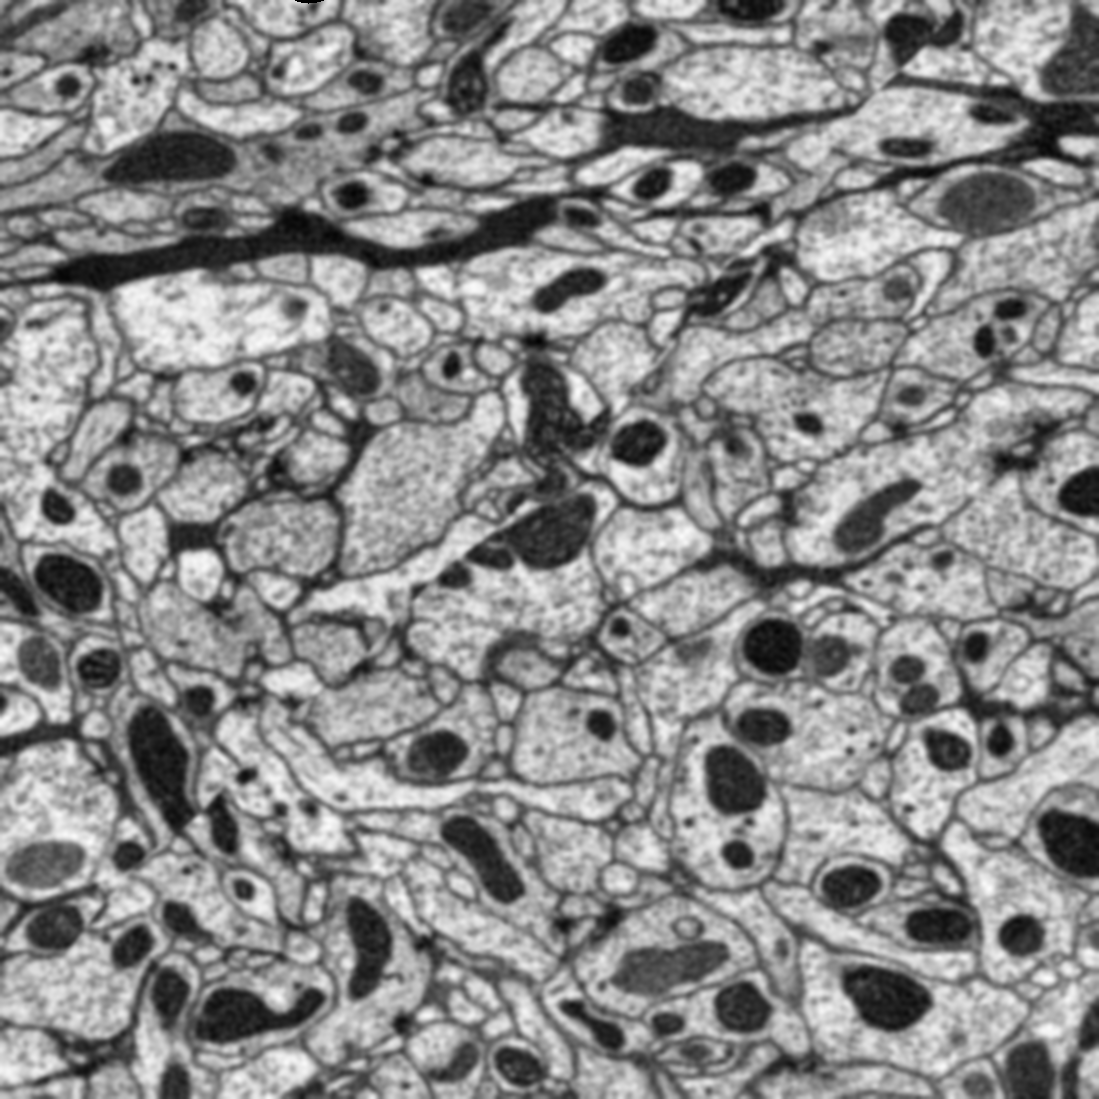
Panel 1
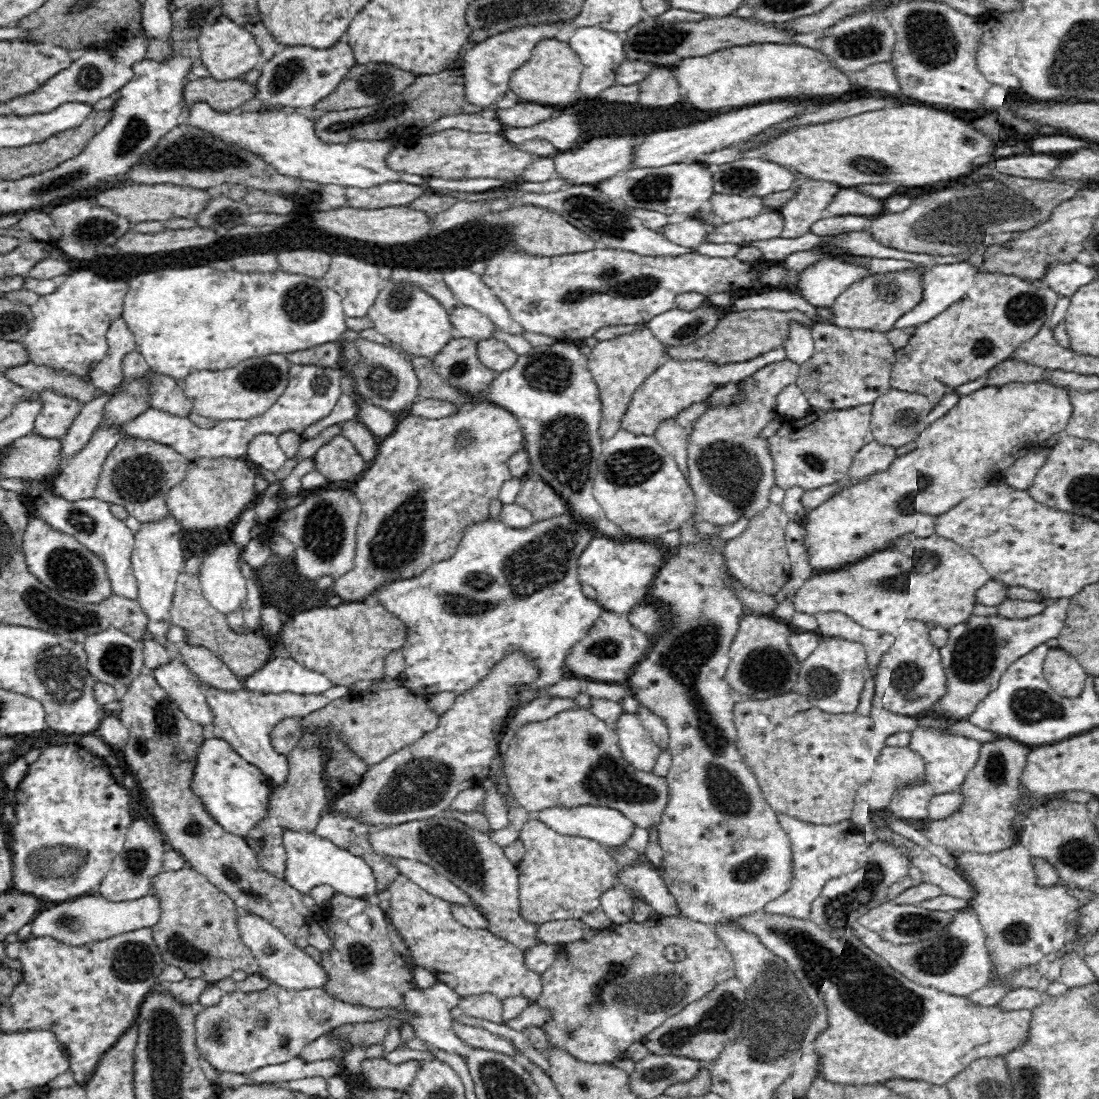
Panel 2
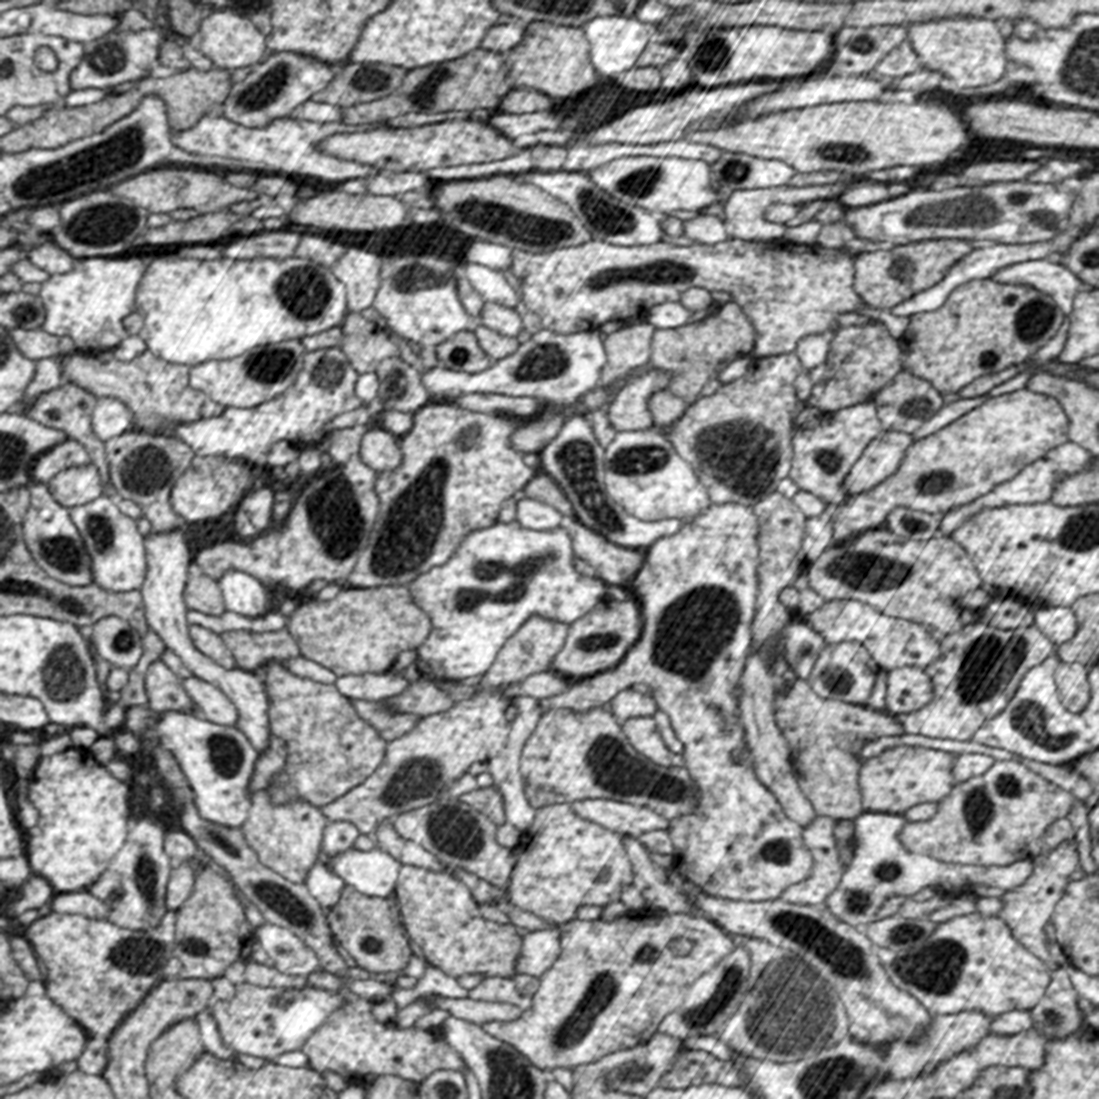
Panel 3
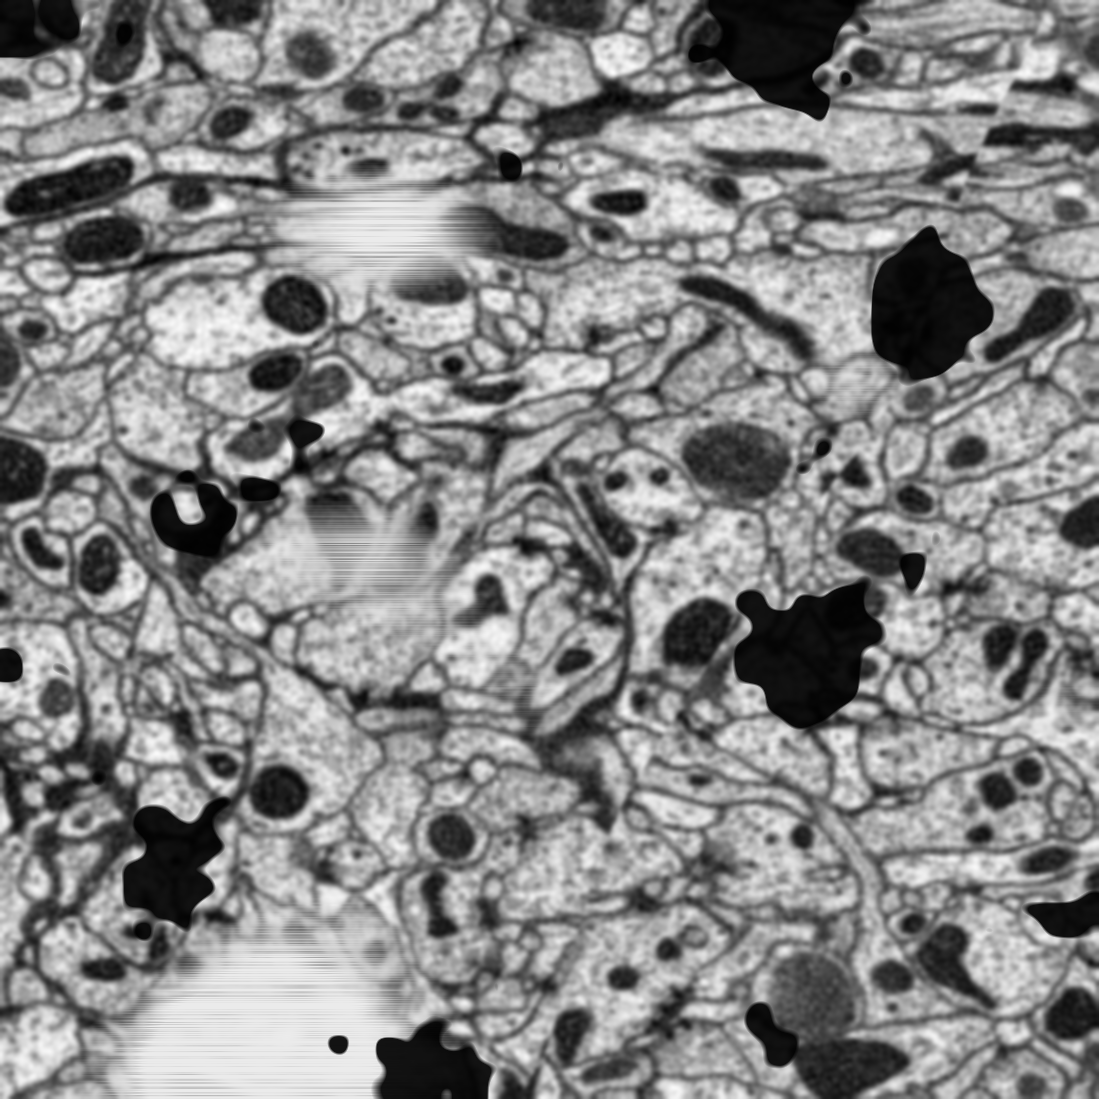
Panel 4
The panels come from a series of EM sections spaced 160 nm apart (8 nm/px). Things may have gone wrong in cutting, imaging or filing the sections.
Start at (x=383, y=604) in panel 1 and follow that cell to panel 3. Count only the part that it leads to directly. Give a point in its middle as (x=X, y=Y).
(x=500, y=576)

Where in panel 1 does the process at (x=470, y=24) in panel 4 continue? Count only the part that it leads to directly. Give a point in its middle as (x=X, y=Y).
(x=392, y=6)

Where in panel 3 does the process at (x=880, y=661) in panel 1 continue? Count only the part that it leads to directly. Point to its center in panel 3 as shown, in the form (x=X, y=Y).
(x=909, y=688)

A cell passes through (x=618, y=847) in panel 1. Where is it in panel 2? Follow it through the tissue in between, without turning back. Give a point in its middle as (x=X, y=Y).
(x=645, y=881)

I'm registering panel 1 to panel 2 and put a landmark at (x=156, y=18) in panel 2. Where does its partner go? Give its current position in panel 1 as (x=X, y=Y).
(x=146, y=20)

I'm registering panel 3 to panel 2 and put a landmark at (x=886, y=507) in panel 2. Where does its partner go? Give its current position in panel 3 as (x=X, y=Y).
(x=888, y=497)

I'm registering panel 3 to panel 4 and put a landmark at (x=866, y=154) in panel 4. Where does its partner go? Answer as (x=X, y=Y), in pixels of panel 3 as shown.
(x=873, y=141)

